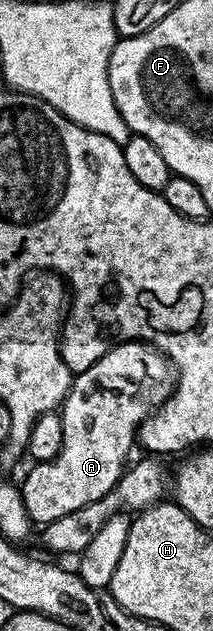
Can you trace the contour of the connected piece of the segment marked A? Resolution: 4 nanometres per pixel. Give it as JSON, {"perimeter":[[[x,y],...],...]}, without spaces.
{"perimeter":[[[128,340],[108,347],[107,352],[96,364],[88,364],[83,372],[74,377],[71,389],[61,405],[63,417],[63,445],[53,459],[44,460],[34,465],[35,469],[21,481],[25,510],[32,525],[42,526],[57,518],[65,518],[72,510],[97,502],[113,490],[115,483],[121,479],[128,463],[127,455],[137,444],[140,424],[162,408],[164,402],[175,391],[175,373],[170,360],[151,345],[138,340]]]}

